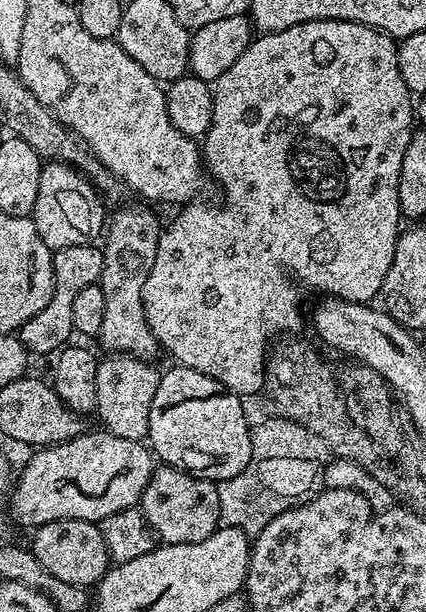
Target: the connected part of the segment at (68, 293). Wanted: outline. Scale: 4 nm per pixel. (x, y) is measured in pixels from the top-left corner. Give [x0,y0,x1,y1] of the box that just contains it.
[17,243,103,357]

